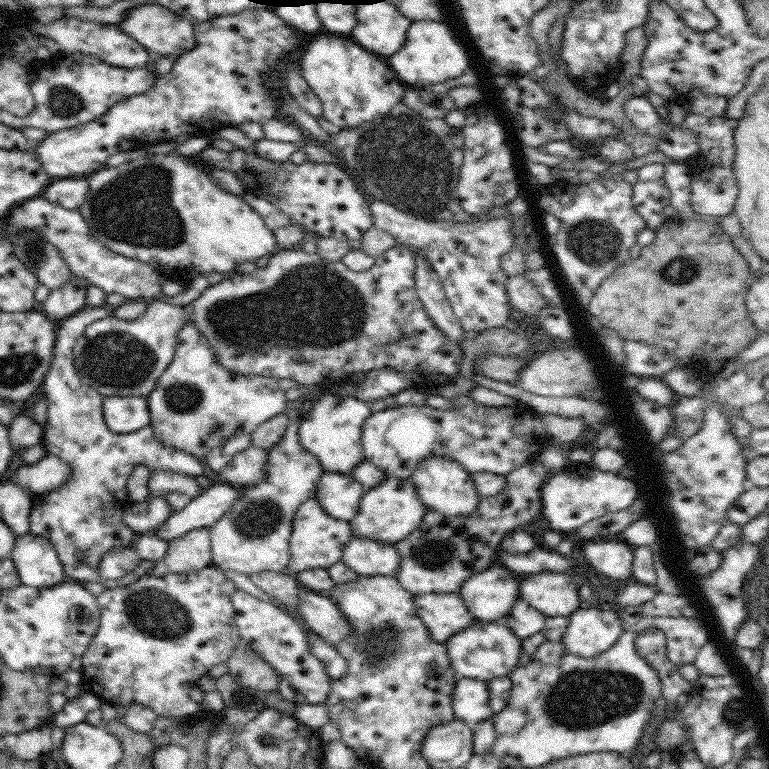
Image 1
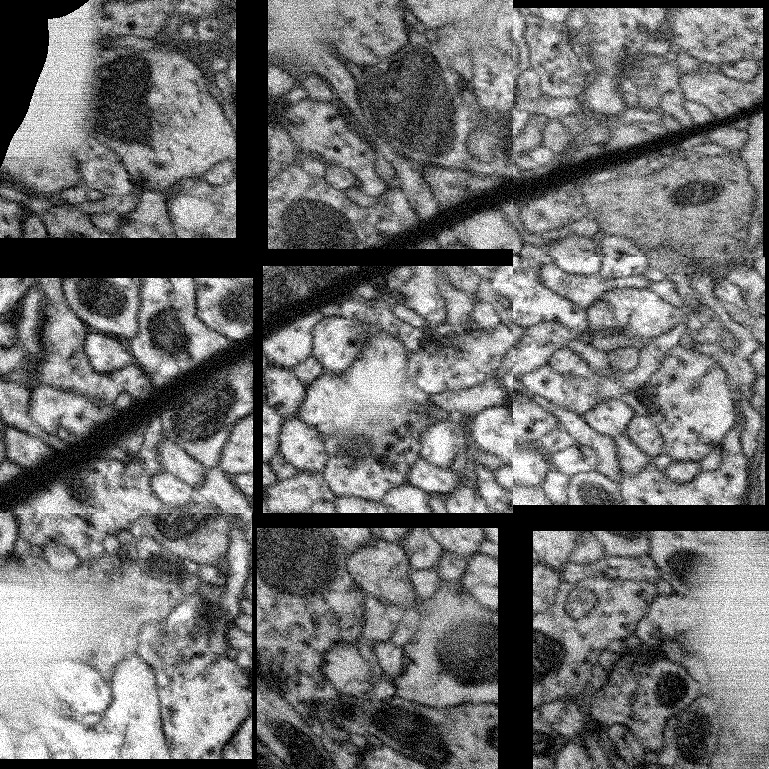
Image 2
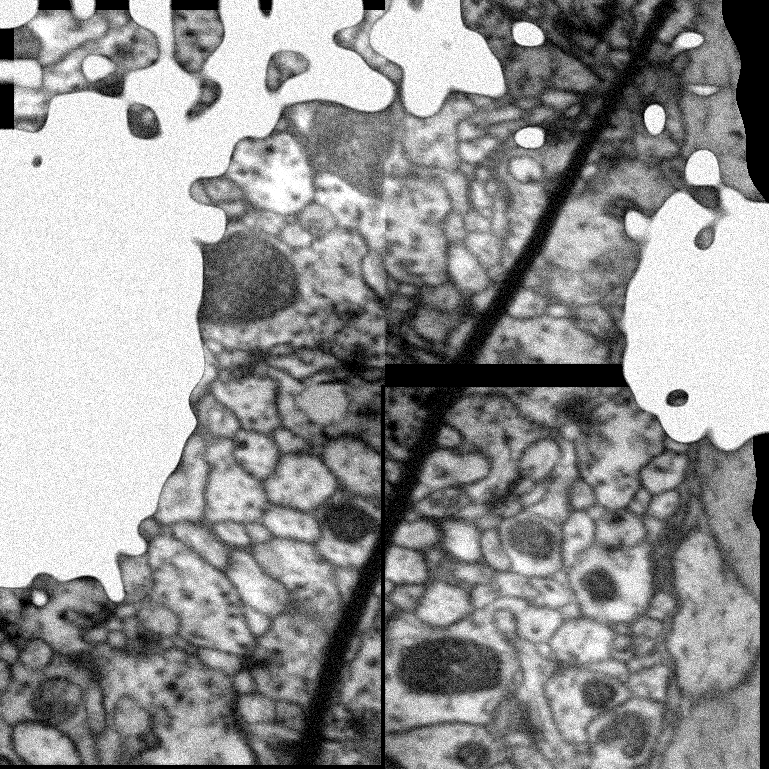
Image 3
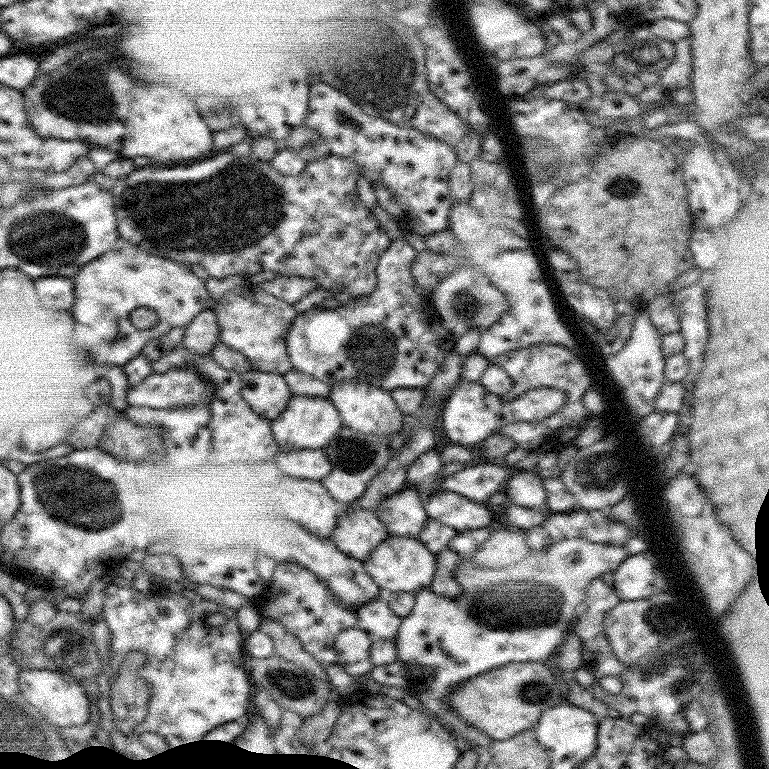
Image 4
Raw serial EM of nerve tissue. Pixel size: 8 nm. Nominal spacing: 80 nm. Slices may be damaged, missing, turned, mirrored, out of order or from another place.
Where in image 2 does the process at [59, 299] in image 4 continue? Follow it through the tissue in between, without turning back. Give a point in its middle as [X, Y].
[103, 354]

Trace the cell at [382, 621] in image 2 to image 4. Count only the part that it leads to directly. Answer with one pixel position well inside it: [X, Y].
[374, 617]

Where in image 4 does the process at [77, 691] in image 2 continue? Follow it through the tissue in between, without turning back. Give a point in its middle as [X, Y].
[53, 693]

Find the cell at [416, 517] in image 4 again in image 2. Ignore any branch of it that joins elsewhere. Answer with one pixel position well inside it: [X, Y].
[407, 508]

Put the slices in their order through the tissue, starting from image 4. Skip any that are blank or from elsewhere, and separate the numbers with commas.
4, 3, 1, 2

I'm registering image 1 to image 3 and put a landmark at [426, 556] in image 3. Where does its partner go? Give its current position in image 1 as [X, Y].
[576, 586]

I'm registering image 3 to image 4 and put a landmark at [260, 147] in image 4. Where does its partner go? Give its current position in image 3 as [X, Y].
[260, 223]

